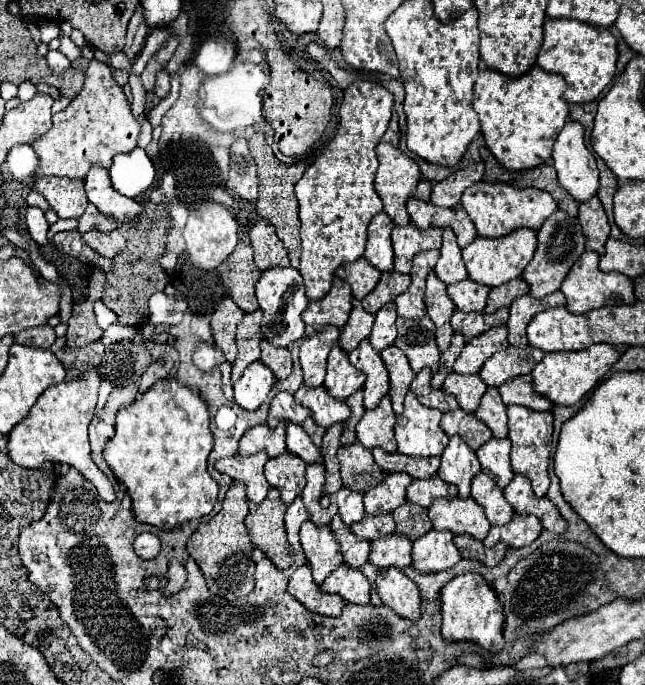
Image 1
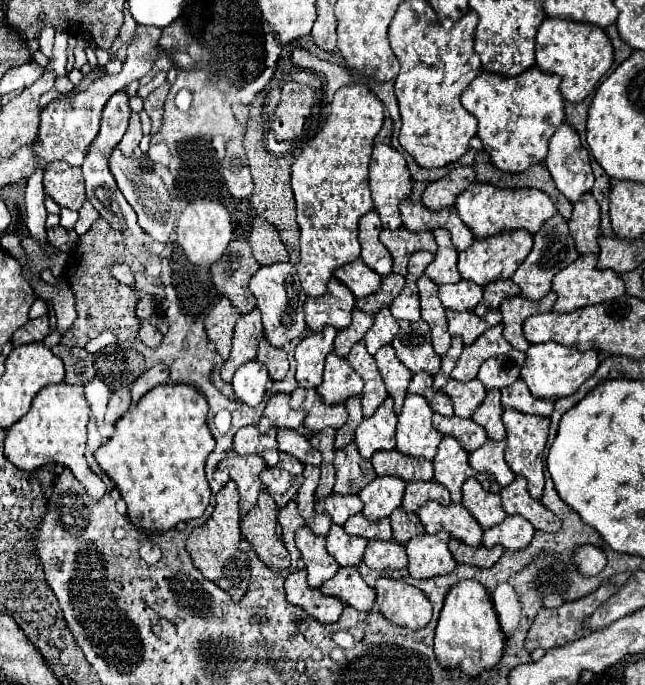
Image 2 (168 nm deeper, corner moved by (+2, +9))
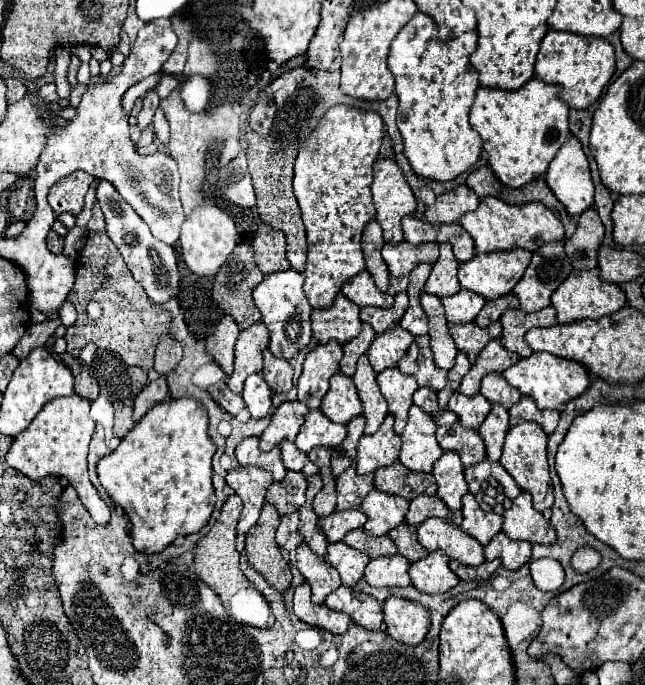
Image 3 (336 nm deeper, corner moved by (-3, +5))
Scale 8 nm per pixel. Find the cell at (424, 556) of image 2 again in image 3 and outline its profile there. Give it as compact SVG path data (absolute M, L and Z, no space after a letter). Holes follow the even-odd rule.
M441 550L429 552L425 558L417 560L409 568L411 584L419 592L427 594L439 594L447 592L449 588L459 584L459 578L455 578L455 572L449 568L449 558Z

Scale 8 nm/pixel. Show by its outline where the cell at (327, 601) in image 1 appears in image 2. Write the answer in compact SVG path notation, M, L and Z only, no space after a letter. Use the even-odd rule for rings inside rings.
M300 568L292 572L286 578L286 600L298 608L302 608L306 614L310 614L314 620L322 624L334 624L338 622L344 604L338 602L338 598L322 596L320 590L314 590L306 584L306 572Z

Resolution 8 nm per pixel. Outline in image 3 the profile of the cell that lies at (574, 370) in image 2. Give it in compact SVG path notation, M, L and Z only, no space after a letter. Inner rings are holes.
M535 352L529 358L521 358L517 364L507 368L503 372L503 376L521 394L531 396L539 408L561 408L571 398L585 394L587 386L591 386L591 374L583 364L579 364L575 360L553 356L549 352Z

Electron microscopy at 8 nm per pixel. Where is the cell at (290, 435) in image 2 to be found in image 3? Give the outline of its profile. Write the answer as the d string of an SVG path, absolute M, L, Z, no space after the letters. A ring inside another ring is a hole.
M281 442L281 454L283 454L283 464L287 470L297 470L303 474L317 474L319 466L315 466L307 454L299 452L299 448L293 442Z

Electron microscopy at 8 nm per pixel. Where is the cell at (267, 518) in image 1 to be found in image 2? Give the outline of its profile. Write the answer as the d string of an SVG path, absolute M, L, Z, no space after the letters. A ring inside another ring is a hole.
M262 490L258 496L258 504L246 514L240 524L244 540L252 544L252 550L258 558L274 572L282 572L290 568L290 556L282 544L282 538L276 534L276 504L272 496Z

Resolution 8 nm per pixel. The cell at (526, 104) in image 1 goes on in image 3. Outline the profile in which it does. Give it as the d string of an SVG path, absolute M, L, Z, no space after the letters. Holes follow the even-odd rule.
M531 78L531 82L519 90L481 86L475 94L469 118L483 138L483 150L487 152L489 166L509 188L519 188L543 176L549 162L569 136L569 106L561 98L561 88L545 84L539 78Z

